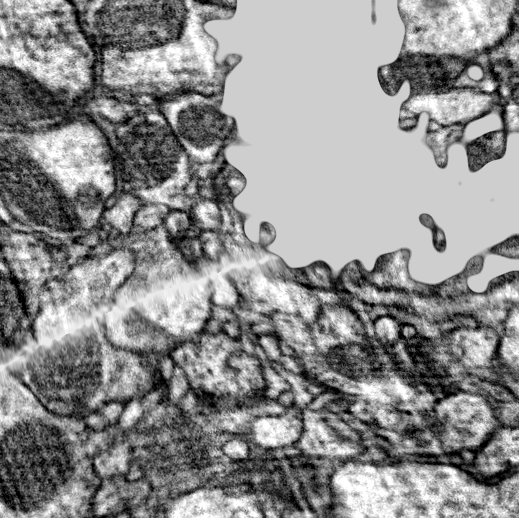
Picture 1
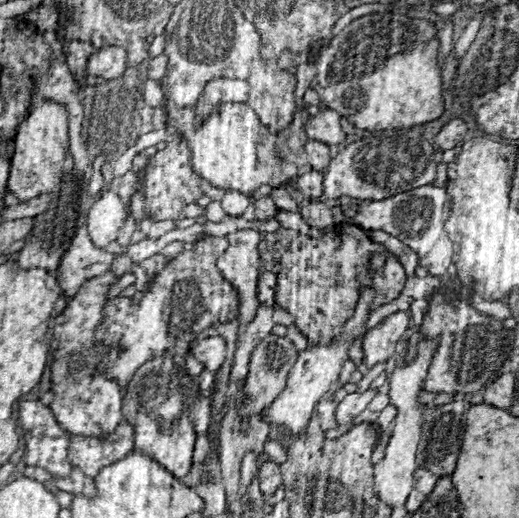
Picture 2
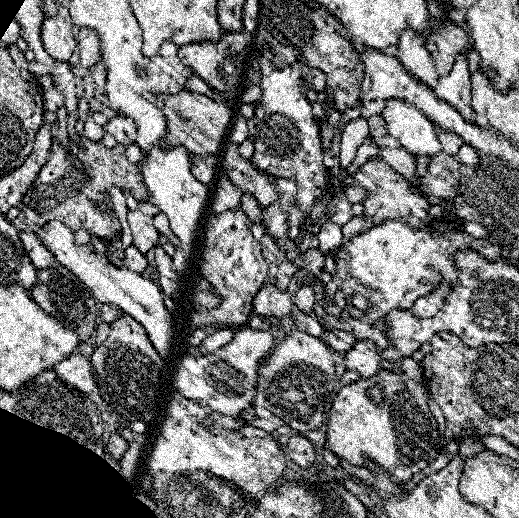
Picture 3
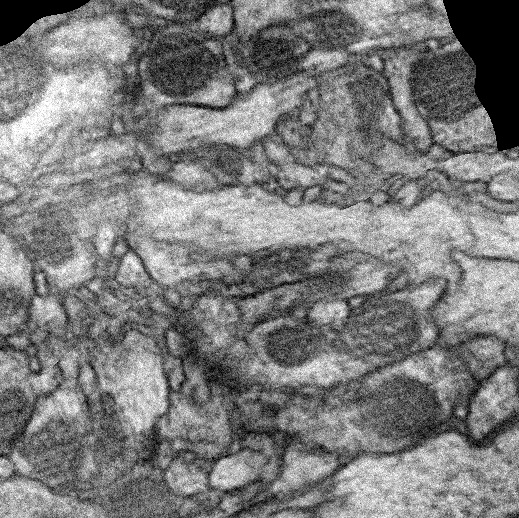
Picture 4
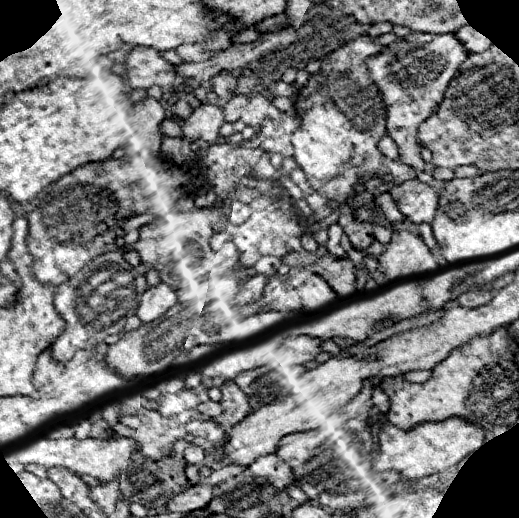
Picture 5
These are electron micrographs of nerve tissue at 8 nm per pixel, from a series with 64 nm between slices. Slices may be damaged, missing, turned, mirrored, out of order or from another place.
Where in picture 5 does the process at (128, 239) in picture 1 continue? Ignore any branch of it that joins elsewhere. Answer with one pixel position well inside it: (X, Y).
(343, 115)

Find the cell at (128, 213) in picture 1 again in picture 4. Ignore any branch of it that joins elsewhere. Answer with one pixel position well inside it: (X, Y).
(47, 311)

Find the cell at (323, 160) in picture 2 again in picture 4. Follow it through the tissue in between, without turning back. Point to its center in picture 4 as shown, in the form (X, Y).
(75, 308)

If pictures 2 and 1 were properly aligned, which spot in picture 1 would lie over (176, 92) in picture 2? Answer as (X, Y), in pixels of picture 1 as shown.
(129, 379)

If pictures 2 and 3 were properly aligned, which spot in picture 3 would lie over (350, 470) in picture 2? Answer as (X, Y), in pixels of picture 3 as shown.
(87, 207)

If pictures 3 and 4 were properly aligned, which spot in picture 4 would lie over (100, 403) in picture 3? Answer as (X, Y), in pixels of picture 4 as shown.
(182, 26)

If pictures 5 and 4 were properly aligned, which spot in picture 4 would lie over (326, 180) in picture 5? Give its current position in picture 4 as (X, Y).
(144, 353)

